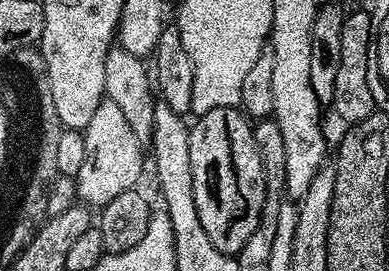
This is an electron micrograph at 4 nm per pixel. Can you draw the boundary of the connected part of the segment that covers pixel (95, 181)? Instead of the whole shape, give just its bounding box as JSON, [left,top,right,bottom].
[74,98,146,209]

